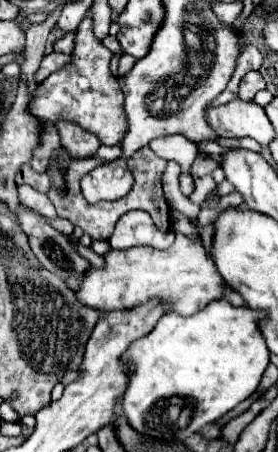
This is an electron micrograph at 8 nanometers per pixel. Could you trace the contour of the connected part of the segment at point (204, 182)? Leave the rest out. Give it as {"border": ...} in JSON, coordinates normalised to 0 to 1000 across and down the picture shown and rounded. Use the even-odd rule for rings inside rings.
{"border":[[[737,387],[698,398],[709,412],[694,427],[680,434],[680,440],[716,454],[741,440],[745,431],[773,418],[777,403],[759,387]]]}

